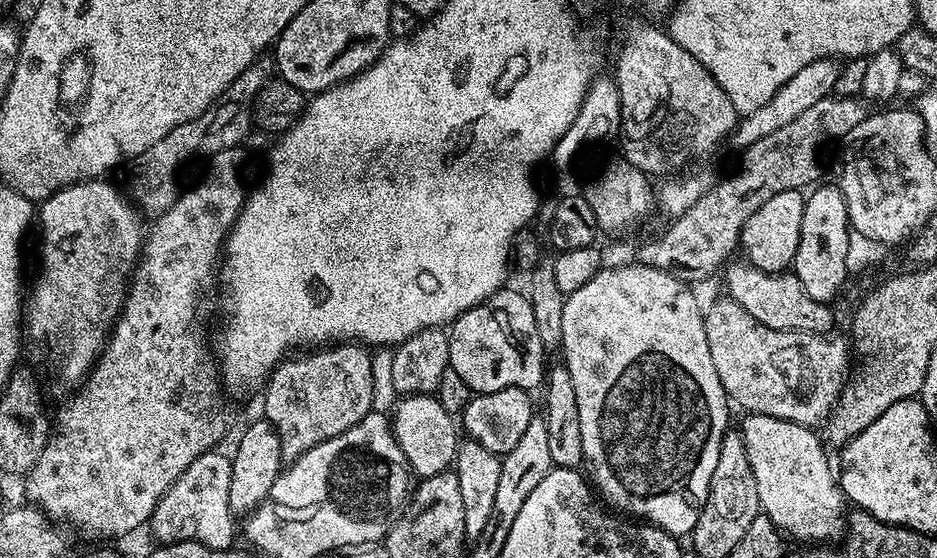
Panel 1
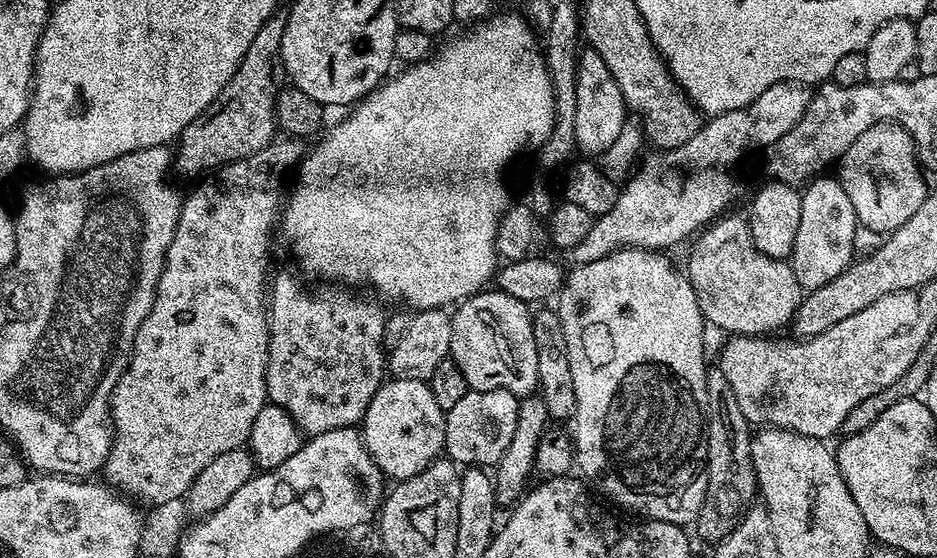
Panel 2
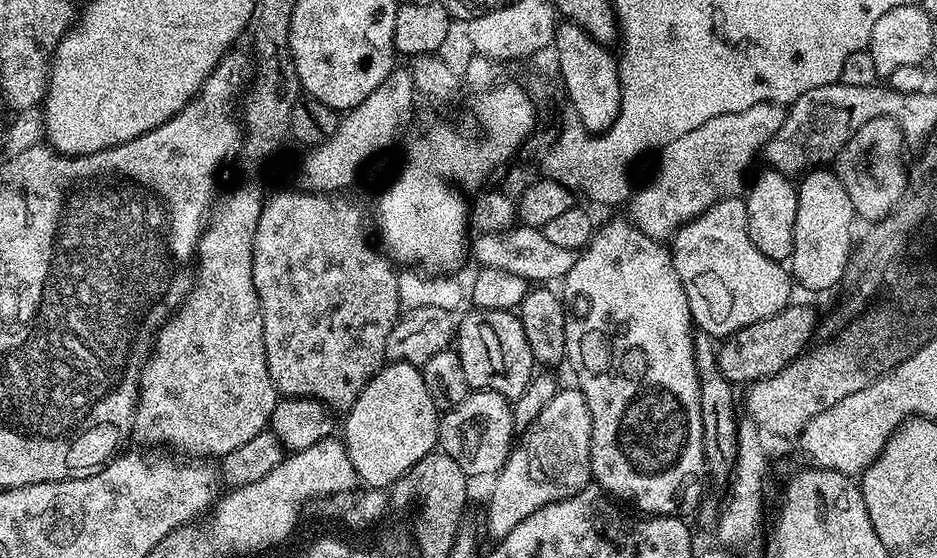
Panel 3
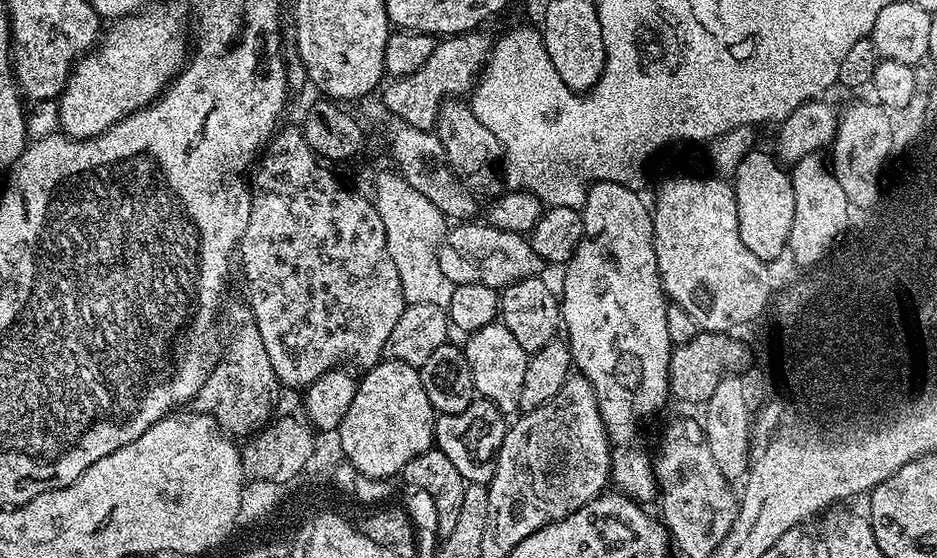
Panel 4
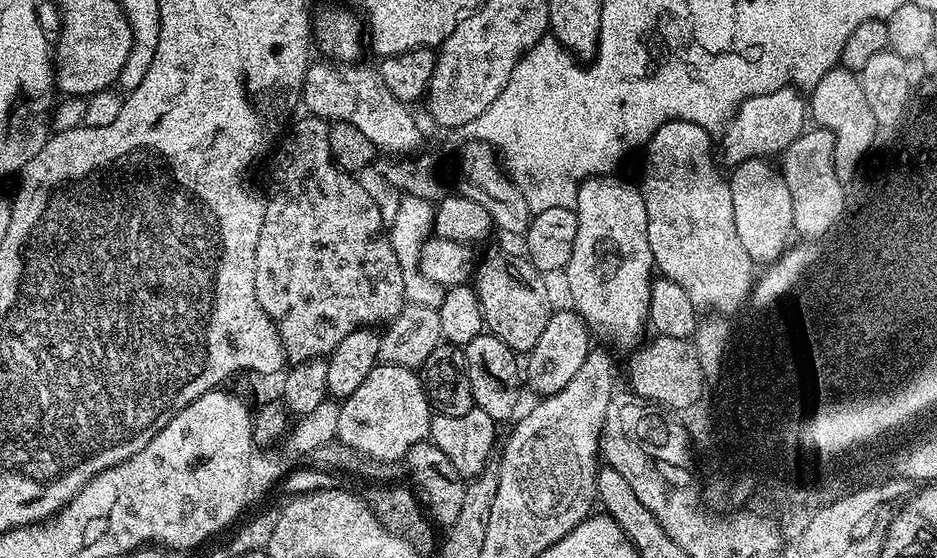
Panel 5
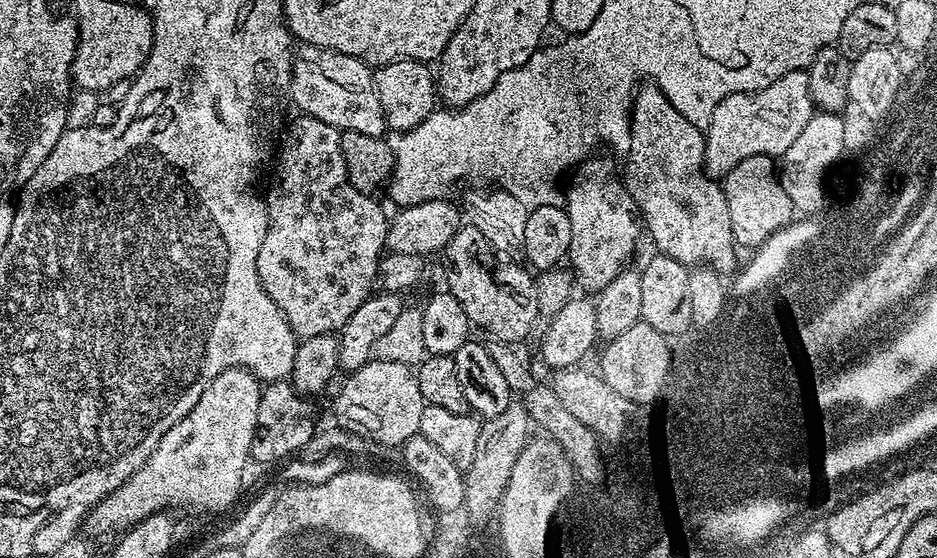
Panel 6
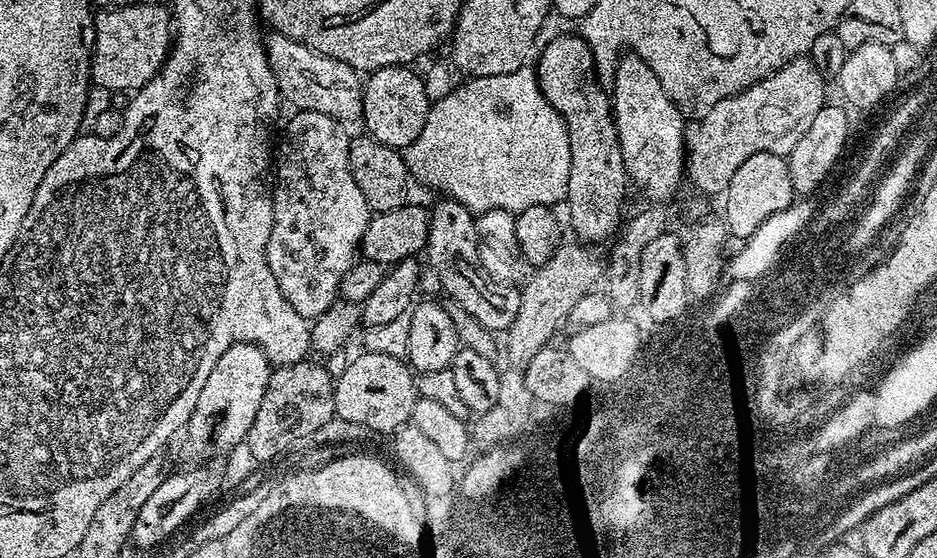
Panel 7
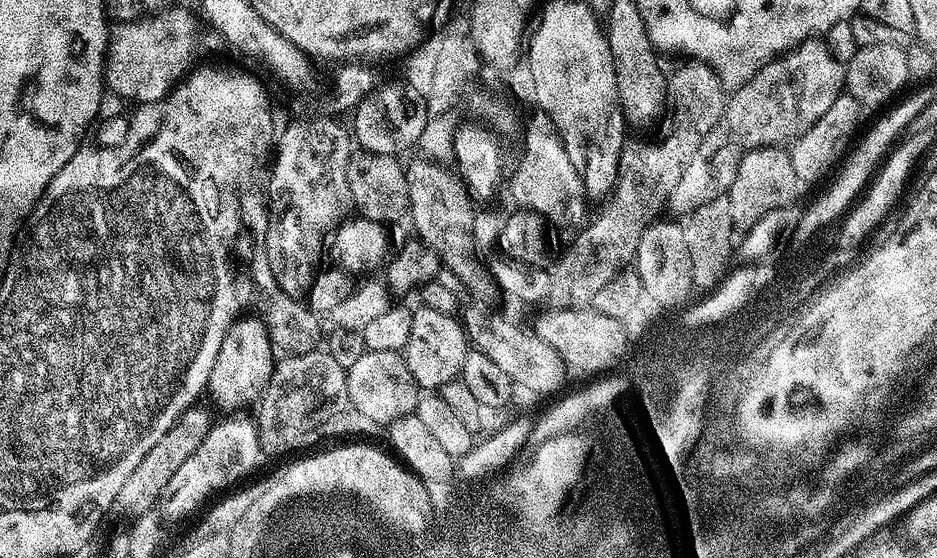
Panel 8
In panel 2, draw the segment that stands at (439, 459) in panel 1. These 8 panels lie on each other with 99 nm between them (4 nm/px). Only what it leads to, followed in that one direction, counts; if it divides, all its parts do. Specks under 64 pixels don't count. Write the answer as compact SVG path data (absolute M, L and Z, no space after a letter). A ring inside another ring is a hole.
M385 379L380 389L370 398L370 406L366 410L362 421L362 435L364 449L372 455L372 460L385 477L399 482L409 480L414 474L426 470L444 452L444 417L445 409L434 402L434 394L422 380Z

